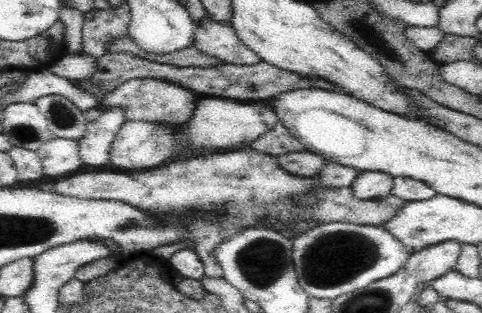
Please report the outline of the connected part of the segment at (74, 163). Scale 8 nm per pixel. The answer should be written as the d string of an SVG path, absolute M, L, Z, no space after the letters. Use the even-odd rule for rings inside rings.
M54 138L42 144L37 153L42 163L42 174L52 176L52 178L84 168L76 140Z

